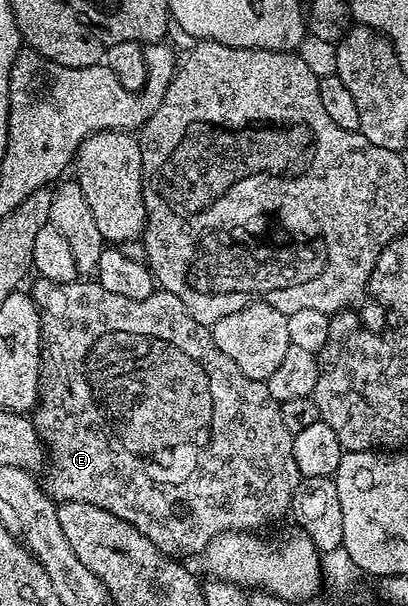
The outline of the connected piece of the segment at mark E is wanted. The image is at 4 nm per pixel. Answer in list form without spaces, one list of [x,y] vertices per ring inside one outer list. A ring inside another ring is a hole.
[[[38,278],[35,283],[32,297],[42,321],[42,381],[38,383],[38,405],[32,411],[32,421],[49,454],[50,475],[44,478],[47,498],[53,498],[58,504],[96,504],[96,508],[104,508],[104,512],[112,512],[112,516],[120,516],[120,520],[132,524],[136,532],[156,544],[161,554],[171,556],[201,555],[206,545],[224,532],[258,532],[261,526],[287,517],[300,475],[296,456],[292,456],[294,435],[284,428],[284,420],[280,420],[280,403],[268,392],[265,382],[244,376],[244,372],[216,348],[213,333],[199,324],[176,296],[158,288],[144,300],[128,300],[128,296],[116,296],[116,292],[108,292],[108,288],[90,280],[56,284],[47,278]]]

